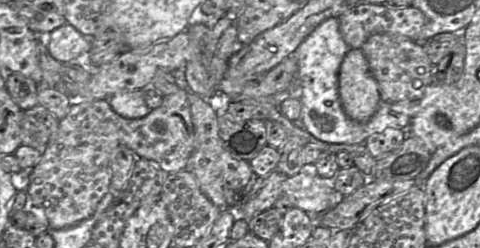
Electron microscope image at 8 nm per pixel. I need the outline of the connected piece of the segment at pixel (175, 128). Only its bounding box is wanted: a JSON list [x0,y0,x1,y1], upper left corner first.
[22,89,195,229]

